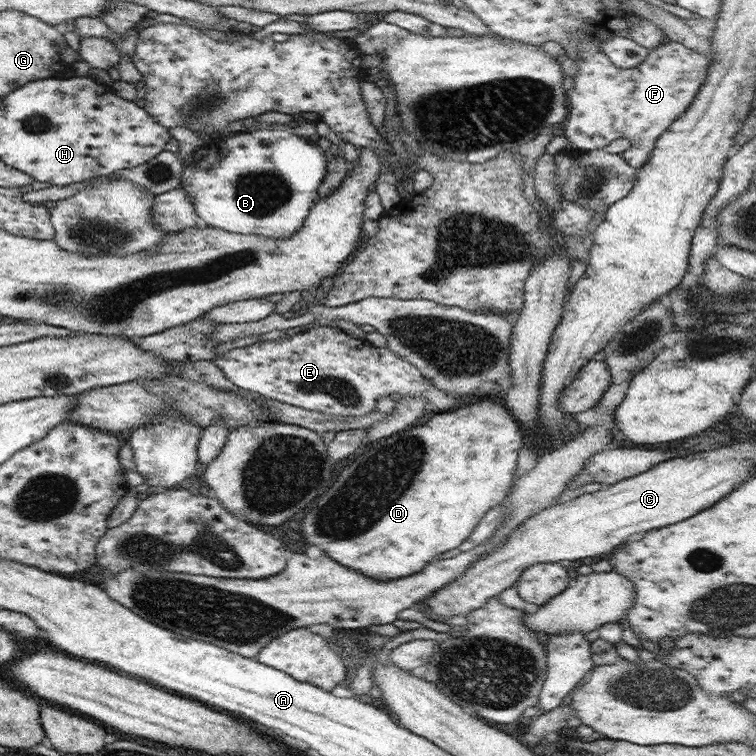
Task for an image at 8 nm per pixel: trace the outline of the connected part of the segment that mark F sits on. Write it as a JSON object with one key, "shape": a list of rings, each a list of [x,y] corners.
{"shape":[[[586,34],[584,38],[578,37],[580,40],[576,40],[578,47],[576,64],[580,70],[574,77],[574,87],[566,92],[567,98],[570,98],[570,111],[560,126],[560,132],[568,139],[569,144],[580,151],[604,149],[613,140],[627,138],[630,140],[630,147],[622,155],[630,166],[639,170],[650,158],[658,137],[688,110],[692,100],[696,98],[698,90],[705,84],[712,58],[679,42],[665,39],[665,42],[650,51],[637,67],[618,68],[610,62],[603,51],[598,50],[594,42],[589,42],[590,38]]]}

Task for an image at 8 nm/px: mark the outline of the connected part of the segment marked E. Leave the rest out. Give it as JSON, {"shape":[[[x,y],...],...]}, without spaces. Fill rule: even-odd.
{"shape":[[[314,324],[312,329],[308,329],[304,332],[300,329],[299,333],[296,331],[295,334],[292,333],[292,335],[285,335],[284,337],[280,337],[280,339],[266,340],[262,342],[258,341],[250,346],[236,347],[226,353],[216,355],[213,358],[213,361],[214,364],[216,364],[216,366],[218,366],[218,368],[226,374],[226,378],[230,380],[230,382],[234,382],[234,384],[238,385],[240,388],[244,388],[244,390],[253,391],[261,396],[274,398],[274,400],[280,400],[280,402],[286,402],[302,408],[310,409],[312,412],[324,412],[328,416],[365,416],[377,408],[378,399],[382,396],[412,395],[412,397],[418,397],[422,395],[422,397],[426,399],[428,408],[434,408],[437,412],[446,412],[448,408],[452,410],[452,406],[464,406],[464,404],[456,404],[456,400],[460,400],[460,398],[457,398],[454,395],[449,395],[446,391],[442,391],[442,389],[438,389],[438,387],[434,386],[430,380],[427,380],[424,376],[422,376],[422,373],[418,370],[418,368],[416,368],[416,366],[410,364],[410,362],[406,359],[396,356],[396,354],[394,354],[394,352],[392,352],[388,347],[375,347],[367,338],[352,338],[352,336],[348,335],[345,331],[342,331],[342,329],[338,327]]]}

